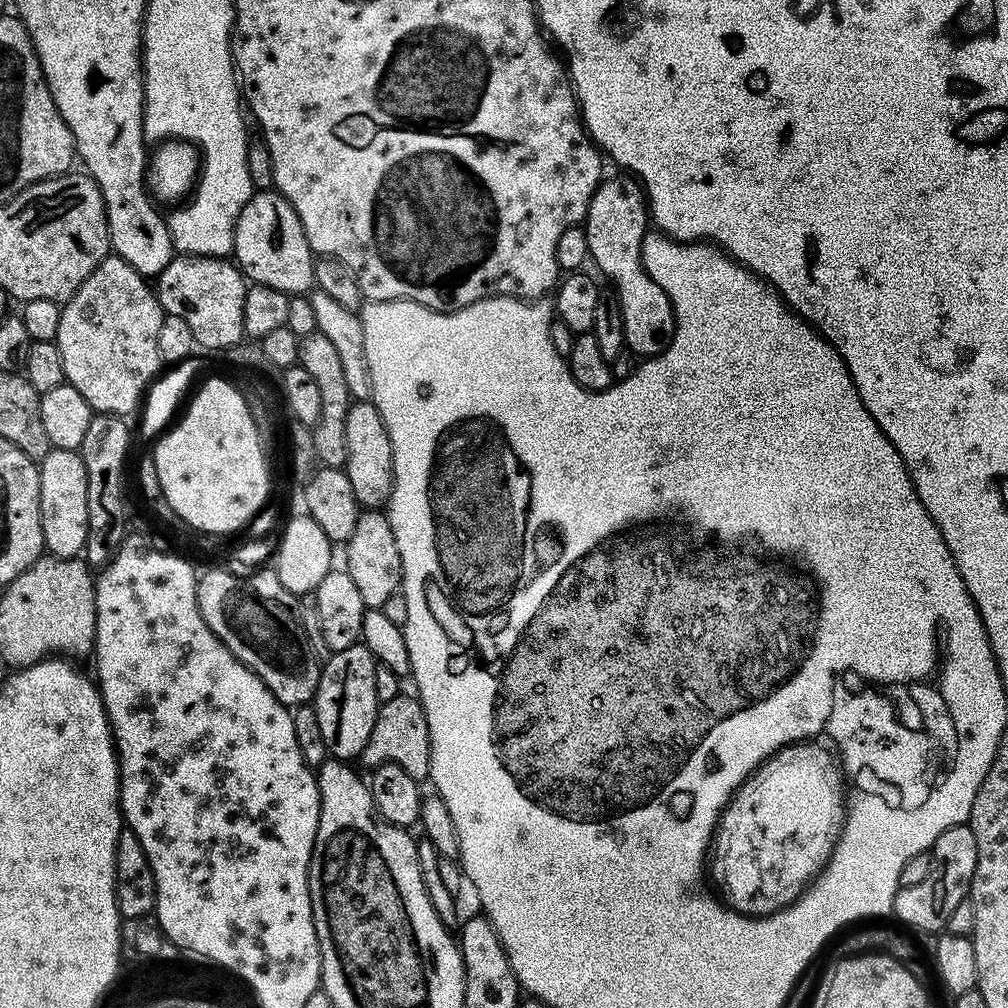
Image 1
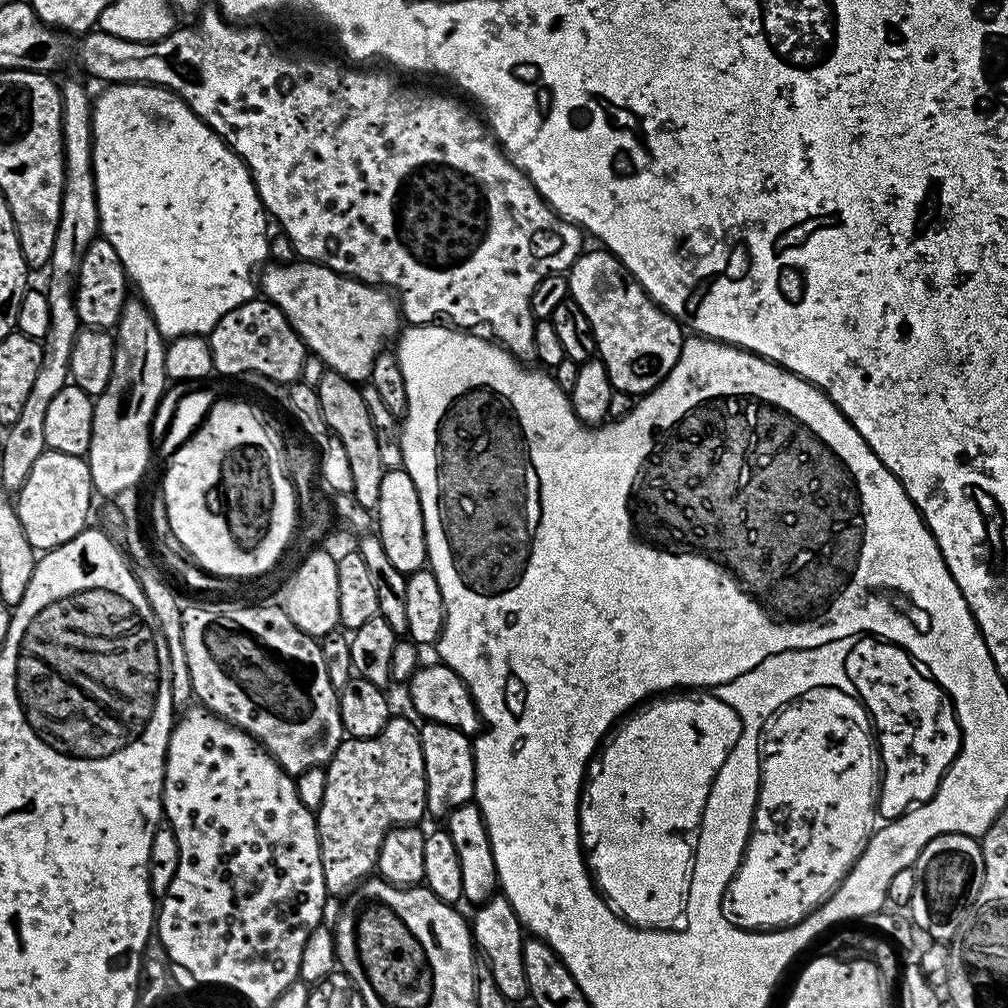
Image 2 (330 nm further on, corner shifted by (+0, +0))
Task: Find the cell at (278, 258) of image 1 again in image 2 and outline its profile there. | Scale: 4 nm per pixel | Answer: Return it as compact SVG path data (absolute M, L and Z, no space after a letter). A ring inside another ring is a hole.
M315 262L295 263L265 267L264 277L258 280L259 287L260 284L264 287L263 295L286 314L294 330L304 339L305 349L311 355L313 352L325 369L342 374L348 380L367 381L374 358L401 327L397 301L387 291L342 276L333 268Z

